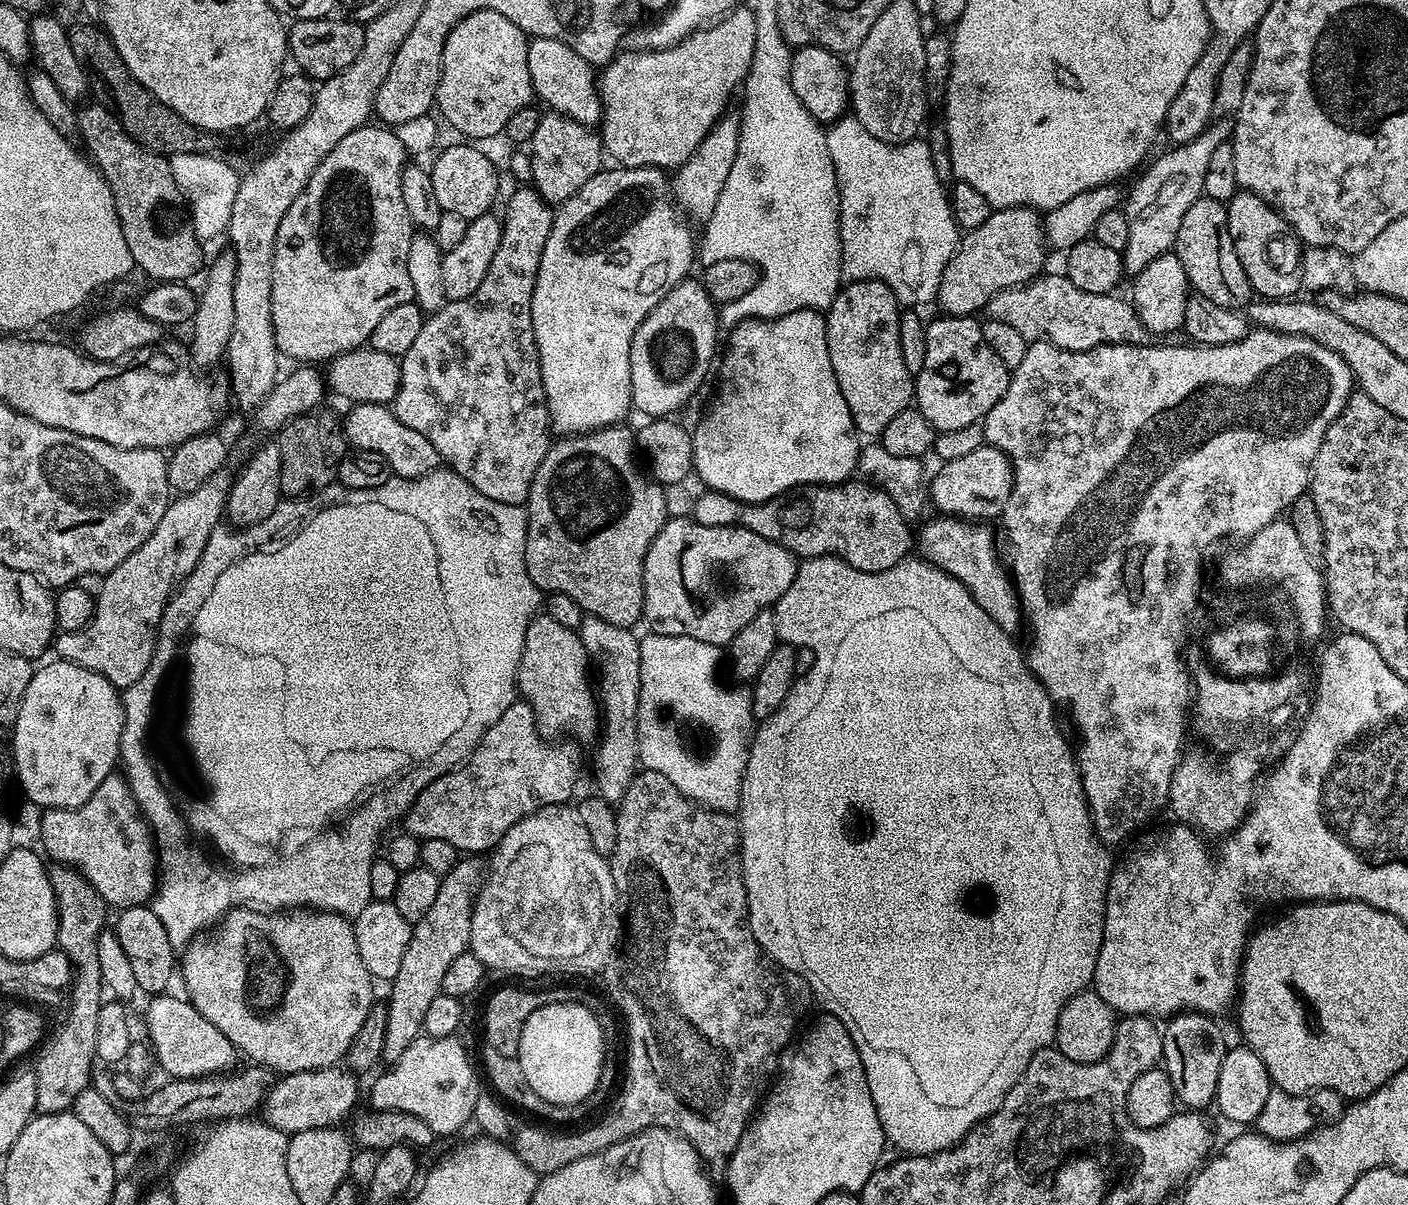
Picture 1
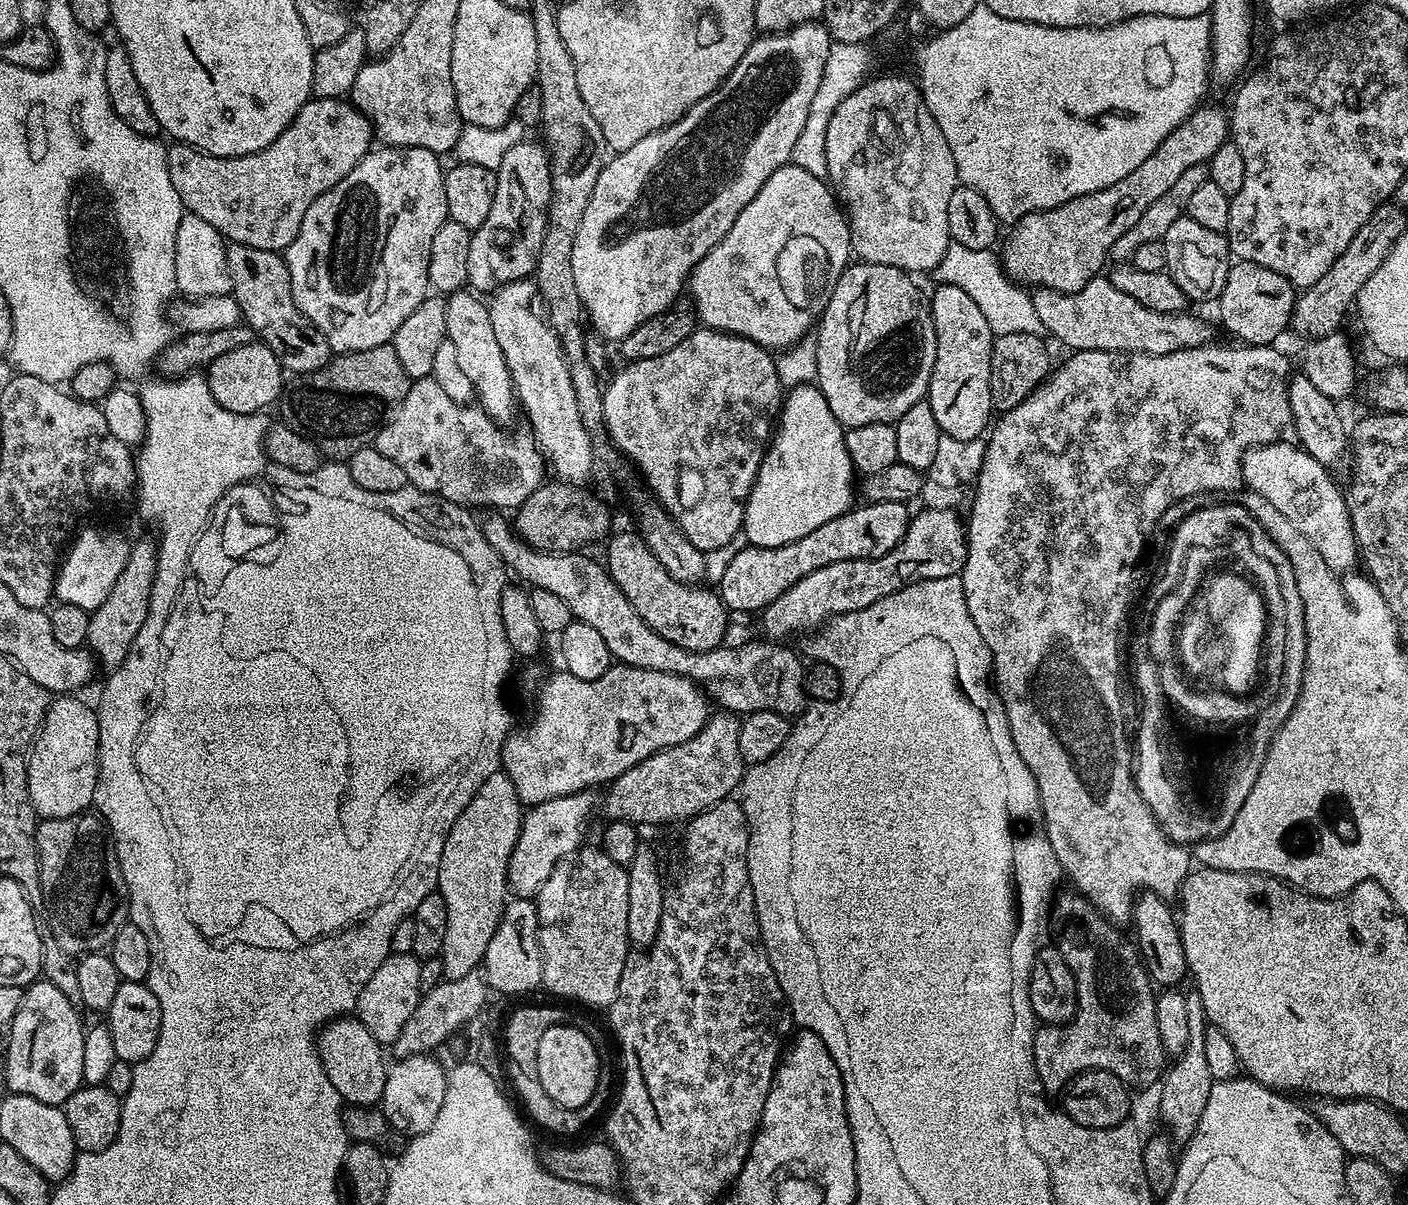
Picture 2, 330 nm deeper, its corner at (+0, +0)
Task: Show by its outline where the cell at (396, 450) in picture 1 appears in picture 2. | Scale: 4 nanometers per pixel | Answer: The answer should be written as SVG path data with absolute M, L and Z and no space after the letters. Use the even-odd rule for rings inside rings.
M492 514L482 527L486 542L500 556L505 569L512 572L517 581L532 588L550 590L562 602L566 602L569 613L575 619L586 622L586 626L594 626L602 638L606 638L606 646L610 646L613 661L630 666L638 666L646 670L662 670L666 674L678 674L690 678L696 685L703 686L713 701L720 703L721 709L732 714L747 714L770 710L774 714L782 714L795 718L806 707L804 691L803 664L794 653L778 642L767 639L752 640L749 644L740 644L737 648L721 646L709 652L691 652L682 646L674 646L674 642L666 642L662 634L658 634L626 602L626 594L618 590L607 567L603 563L595 564L590 557L579 551L543 552L531 548L525 540L516 535L516 529L504 514Z

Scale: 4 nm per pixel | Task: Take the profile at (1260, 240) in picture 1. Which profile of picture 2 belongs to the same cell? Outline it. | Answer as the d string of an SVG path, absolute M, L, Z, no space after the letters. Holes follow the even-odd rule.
M1236 260L1228 269L1226 286L1222 286L1218 297L1220 320L1226 331L1240 339L1237 341L1241 345L1272 346L1284 331L1289 331L1297 295L1297 289L1292 287L1289 280L1282 278L1282 274L1266 270L1266 266L1258 266L1254 262Z

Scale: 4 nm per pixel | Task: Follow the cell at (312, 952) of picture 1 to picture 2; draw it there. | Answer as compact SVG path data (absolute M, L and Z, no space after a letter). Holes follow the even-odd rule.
M341 1018L325 1024L318 1033L316 1049L320 1052L326 1078L330 1078L345 1105L371 1109L381 1103L390 1068L387 1063L384 1065L385 1049L359 1018Z

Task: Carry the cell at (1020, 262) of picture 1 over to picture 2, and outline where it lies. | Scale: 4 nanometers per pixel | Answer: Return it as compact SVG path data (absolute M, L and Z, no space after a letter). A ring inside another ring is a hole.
M1207 104L1191 112L1173 132L1166 134L1158 150L1154 150L1154 154L1150 154L1150 158L1146 158L1146 162L1142 162L1142 166L1138 166L1134 174L1126 174L1122 182L1114 182L1114 186L1106 186L1106 190L1070 198L1070 202L1041 212L1031 212L1015 221L1011 225L1012 233L1004 244L1004 252L1002 251L1005 274L1021 286L1032 284L1033 289L1053 288L1059 292L1080 292L1082 286L1086 286L1093 278L1101 275L1105 271L1104 263L1110 260L1115 242L1142 218L1142 214L1146 213L1146 208L1165 194L1166 190L1170 189L1170 186L1173 186L1186 170L1199 164L1207 165L1214 150L1218 150L1218 146L1229 143L1229 113L1225 109L1223 112L1222 109Z

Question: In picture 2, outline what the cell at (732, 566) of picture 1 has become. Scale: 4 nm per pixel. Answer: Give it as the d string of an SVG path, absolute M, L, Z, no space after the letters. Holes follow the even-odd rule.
M639 531L620 532L616 537L614 536L607 541L609 544L606 567L612 580L618 586L618 590L626 594L626 602L630 602L634 610L638 610L642 622L646 622L658 634L662 634L666 642L674 642L674 646L682 646L691 652L709 652L721 647L725 643L724 635L728 632L730 613L720 601L719 595L711 587L693 586L684 584L678 578L670 578L670 574L666 574L666 566L662 566L662 562L654 558L654 554L646 546L644 539L640 537Z

